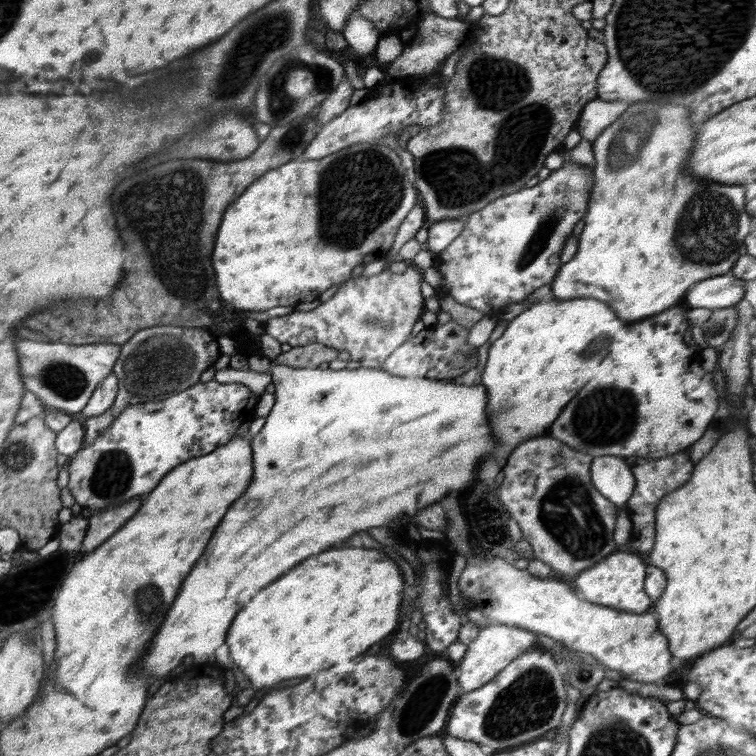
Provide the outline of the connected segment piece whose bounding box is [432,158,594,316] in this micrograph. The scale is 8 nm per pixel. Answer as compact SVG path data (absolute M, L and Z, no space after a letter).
M566 162L535 185L522 188L508 196L496 198L480 212L468 216L468 224L446 250L433 254L433 265L442 276L441 295L452 296L456 302L476 308L486 316L496 314L511 302L521 302L544 284L552 284L560 271L560 254L576 223L588 210L588 199L594 185L594 172L581 164Z

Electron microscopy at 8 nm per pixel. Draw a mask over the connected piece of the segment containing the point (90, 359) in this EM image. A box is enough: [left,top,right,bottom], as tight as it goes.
[14,340,122,413]

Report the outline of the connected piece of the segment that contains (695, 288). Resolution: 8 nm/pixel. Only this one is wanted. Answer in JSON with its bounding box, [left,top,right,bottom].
[686,272,748,308]

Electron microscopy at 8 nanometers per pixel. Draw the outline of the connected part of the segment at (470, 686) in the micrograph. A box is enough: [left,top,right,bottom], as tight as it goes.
[457,622,537,694]

